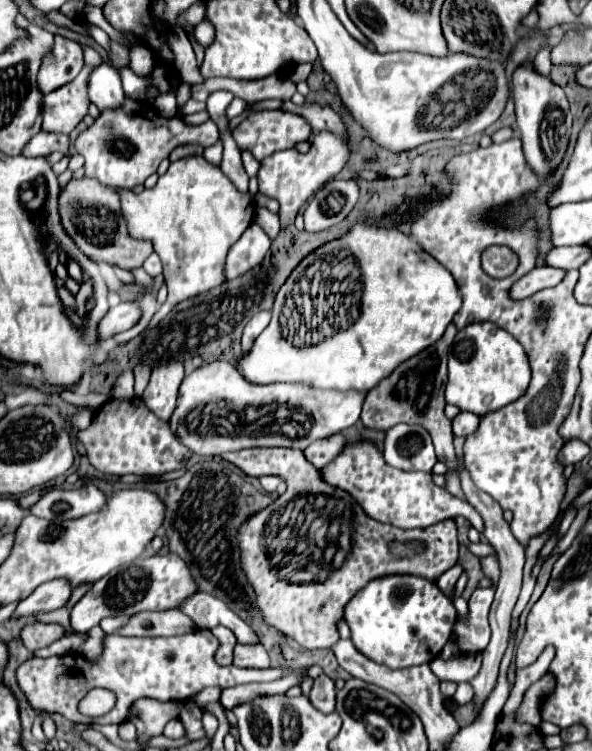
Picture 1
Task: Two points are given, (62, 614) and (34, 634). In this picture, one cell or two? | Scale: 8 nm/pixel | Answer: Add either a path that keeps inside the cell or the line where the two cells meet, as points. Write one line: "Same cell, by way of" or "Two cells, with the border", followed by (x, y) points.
Two cells, with the border (38, 622), (61, 625), (61, 627), (65, 629), (66, 633)

